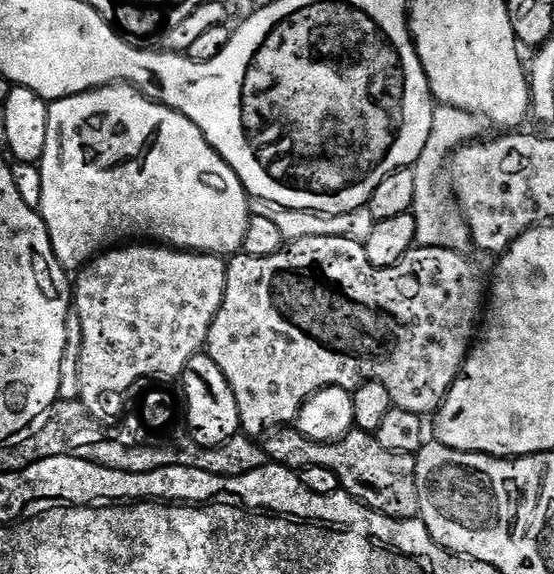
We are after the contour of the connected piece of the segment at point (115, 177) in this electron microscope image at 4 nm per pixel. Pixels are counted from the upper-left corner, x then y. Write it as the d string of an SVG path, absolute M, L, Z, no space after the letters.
M106 85L103 89L93 89L87 93L77 93L59 101L49 102L48 111L48 143L44 143L44 155L40 162L42 178L44 179L43 198L40 199L38 212L42 221L48 227L48 235L52 239L52 249L59 263L67 271L81 270L83 265L93 261L107 247L129 242L131 239L149 239L172 249L185 249L195 253L216 253L219 255L234 255L241 250L244 235L248 231L248 223L252 216L250 211L251 198L246 188L240 183L236 171L228 167L228 163L211 147L208 139L184 115L175 109L170 109L157 101L149 101L146 96L133 85Z

